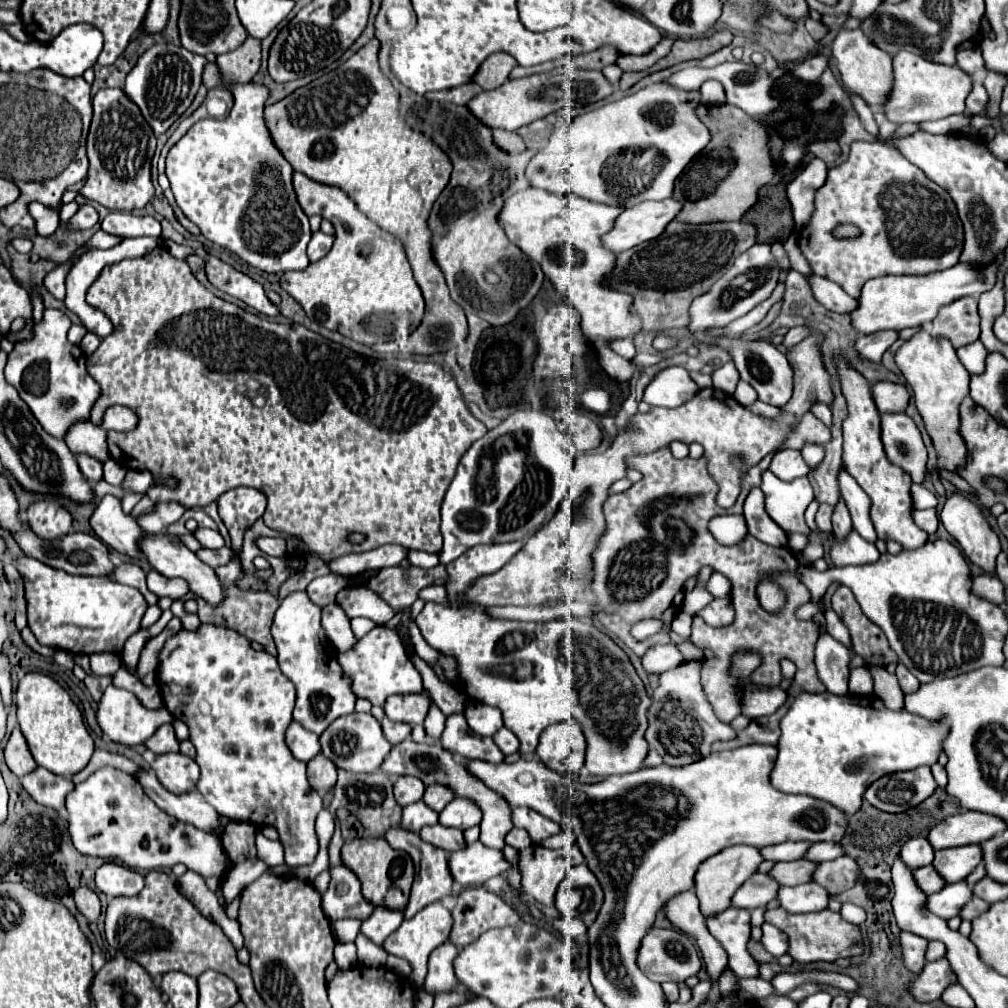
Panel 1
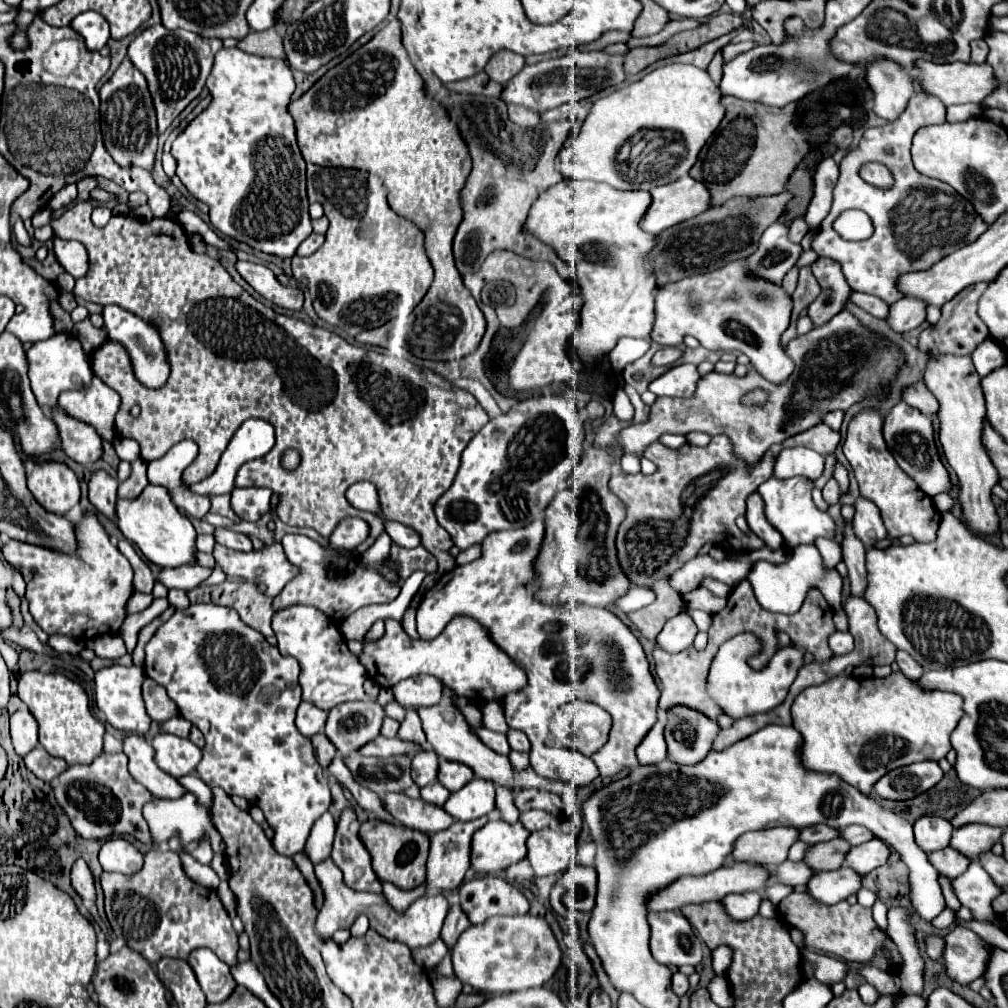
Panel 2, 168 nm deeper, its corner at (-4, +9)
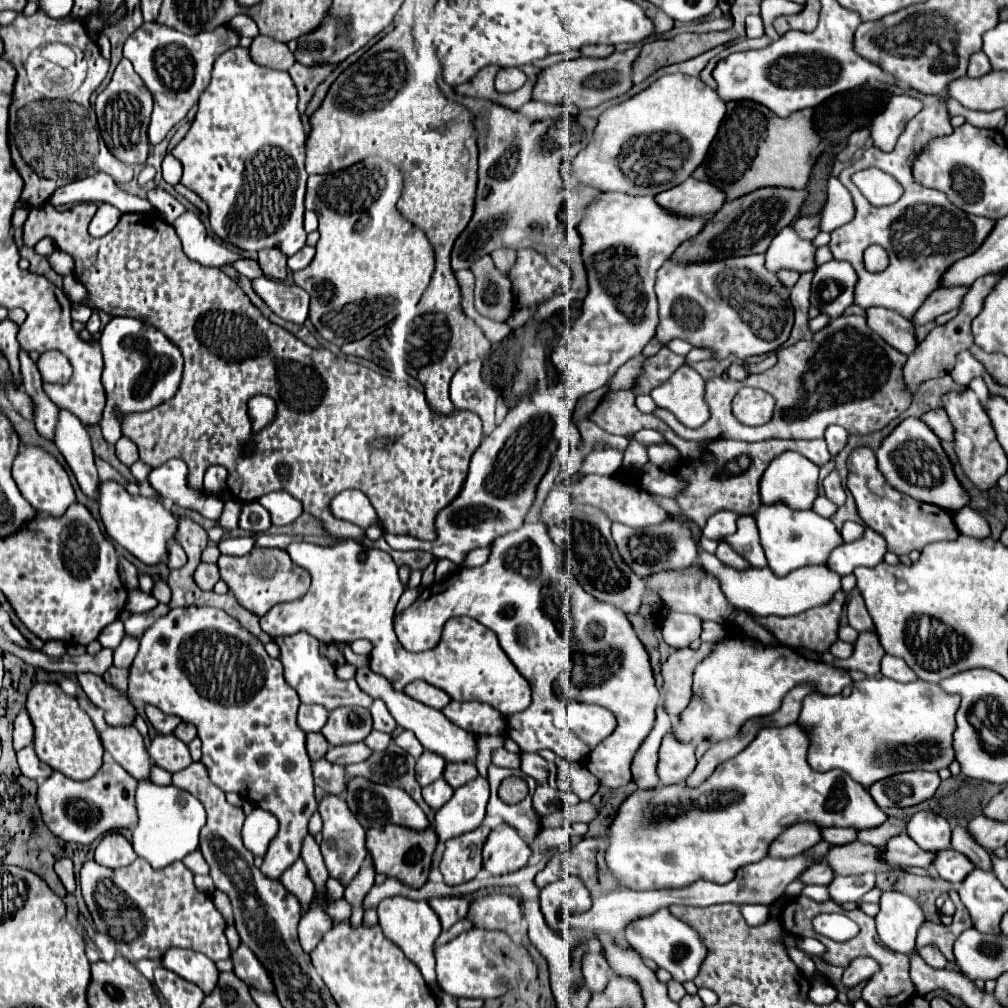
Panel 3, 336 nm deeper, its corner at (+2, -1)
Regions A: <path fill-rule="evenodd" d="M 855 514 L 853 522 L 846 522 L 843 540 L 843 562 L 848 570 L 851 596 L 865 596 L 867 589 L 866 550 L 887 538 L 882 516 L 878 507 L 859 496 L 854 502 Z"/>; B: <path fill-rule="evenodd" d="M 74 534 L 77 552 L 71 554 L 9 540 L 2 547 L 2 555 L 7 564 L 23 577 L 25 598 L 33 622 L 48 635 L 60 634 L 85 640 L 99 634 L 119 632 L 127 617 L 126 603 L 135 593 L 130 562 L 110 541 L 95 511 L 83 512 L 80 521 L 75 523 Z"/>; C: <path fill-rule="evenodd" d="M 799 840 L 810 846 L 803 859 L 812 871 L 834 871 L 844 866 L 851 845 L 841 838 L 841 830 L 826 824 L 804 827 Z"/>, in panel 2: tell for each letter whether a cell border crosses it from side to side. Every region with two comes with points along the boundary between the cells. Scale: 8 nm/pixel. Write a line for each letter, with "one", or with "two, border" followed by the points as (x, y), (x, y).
A: two, border (851, 522), (853, 534), (866, 549)
B: one
C: two, border (840, 838), (837, 837), (810, 846)

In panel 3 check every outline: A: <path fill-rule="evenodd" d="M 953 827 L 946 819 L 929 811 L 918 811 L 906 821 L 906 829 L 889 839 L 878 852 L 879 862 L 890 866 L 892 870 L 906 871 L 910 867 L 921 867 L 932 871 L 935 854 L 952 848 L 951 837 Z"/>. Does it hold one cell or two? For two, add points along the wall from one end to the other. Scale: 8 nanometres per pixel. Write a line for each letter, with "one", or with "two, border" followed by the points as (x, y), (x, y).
A: two, border (905, 829), (906, 833), (922, 849), (934, 854)

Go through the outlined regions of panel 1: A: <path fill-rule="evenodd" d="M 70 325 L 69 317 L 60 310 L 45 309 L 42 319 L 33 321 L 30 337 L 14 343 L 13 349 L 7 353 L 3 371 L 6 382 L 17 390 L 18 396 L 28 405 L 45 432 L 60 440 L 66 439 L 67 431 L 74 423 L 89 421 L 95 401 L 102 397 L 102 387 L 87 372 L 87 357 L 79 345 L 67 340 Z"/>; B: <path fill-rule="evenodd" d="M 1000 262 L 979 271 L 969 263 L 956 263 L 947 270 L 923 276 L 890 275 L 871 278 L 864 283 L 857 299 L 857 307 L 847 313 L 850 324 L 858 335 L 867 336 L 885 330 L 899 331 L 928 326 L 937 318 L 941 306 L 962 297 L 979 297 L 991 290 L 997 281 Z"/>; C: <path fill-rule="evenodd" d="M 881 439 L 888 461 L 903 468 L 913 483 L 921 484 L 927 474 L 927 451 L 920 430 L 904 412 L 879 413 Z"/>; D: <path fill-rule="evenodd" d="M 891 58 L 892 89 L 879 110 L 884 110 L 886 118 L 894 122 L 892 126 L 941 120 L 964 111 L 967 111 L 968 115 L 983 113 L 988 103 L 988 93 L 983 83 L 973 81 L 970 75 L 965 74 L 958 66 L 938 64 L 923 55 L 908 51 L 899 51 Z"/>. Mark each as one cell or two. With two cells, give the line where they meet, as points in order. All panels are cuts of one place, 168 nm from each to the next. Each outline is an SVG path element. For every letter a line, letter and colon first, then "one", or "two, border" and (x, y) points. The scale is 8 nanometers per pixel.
A: one
B: one
C: one
D: two, border (973, 81), (964, 101), (966, 110)

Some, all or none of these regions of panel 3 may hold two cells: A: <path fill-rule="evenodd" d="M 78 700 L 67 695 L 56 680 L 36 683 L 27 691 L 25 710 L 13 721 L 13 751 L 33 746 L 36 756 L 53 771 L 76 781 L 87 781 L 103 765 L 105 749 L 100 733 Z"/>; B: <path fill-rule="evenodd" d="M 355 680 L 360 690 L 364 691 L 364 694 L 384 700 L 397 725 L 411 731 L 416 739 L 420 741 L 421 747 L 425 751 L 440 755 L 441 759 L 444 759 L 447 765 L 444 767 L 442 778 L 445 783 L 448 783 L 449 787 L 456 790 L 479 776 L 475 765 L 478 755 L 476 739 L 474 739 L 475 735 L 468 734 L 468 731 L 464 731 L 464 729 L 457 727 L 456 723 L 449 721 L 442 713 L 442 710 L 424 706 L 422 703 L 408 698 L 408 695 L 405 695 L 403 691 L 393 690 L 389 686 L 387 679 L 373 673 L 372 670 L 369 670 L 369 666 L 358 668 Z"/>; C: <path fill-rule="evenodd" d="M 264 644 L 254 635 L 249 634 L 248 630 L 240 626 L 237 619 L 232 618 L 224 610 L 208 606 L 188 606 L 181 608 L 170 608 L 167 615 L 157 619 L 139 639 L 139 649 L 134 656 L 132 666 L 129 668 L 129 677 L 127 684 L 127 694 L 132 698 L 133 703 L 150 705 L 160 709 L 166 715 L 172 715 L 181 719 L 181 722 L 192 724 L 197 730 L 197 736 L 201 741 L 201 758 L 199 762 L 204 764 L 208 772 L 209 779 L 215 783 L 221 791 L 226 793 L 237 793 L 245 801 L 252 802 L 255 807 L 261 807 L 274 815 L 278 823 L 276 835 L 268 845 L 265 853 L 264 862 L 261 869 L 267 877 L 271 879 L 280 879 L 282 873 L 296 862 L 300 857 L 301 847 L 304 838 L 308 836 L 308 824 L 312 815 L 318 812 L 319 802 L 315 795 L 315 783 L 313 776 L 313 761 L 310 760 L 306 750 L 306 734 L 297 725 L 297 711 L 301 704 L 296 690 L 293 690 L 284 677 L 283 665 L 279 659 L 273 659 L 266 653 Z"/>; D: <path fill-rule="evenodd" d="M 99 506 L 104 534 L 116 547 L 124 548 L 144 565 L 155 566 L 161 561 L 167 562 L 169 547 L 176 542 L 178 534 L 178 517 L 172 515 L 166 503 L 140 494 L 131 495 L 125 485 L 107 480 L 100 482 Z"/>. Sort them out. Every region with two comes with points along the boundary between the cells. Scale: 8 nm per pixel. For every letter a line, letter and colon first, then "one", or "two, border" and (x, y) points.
A: two, border (26, 709), (34, 730), (33, 745)
B: two, border (447, 764), (451, 762), (472, 762), (474, 764)
C: one
D: one

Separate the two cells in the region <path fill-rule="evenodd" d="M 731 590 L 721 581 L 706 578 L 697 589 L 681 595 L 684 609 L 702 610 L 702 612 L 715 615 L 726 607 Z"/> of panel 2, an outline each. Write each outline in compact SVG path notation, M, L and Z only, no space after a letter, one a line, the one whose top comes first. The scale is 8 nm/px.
M706 578L701 583L705 589L708 589L710 592L715 593L717 597L728 598L728 595L731 593L731 588L728 585L725 585L721 581L714 580L712 578Z
M703 586L697 587L690 593L684 593L682 596L684 609L702 610L702 612L715 615L724 609L727 604L727 598L717 597L715 593L710 592Z

